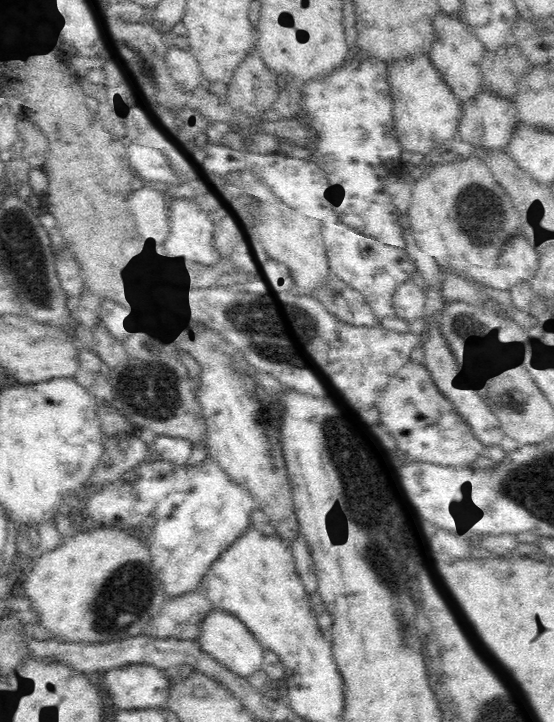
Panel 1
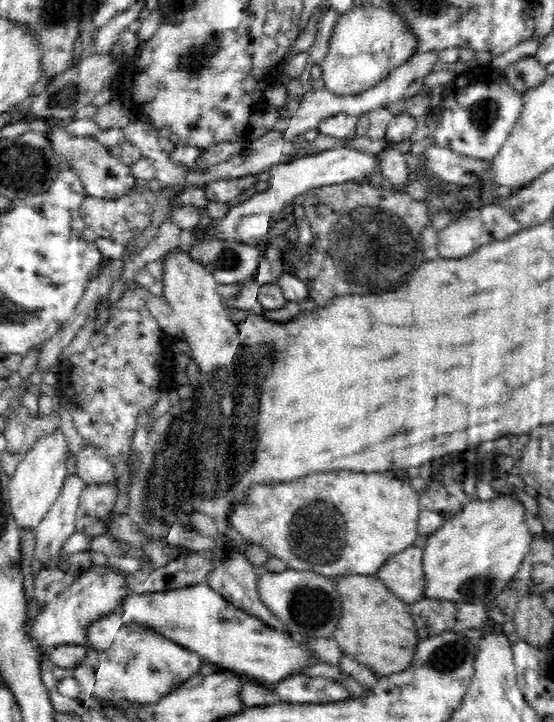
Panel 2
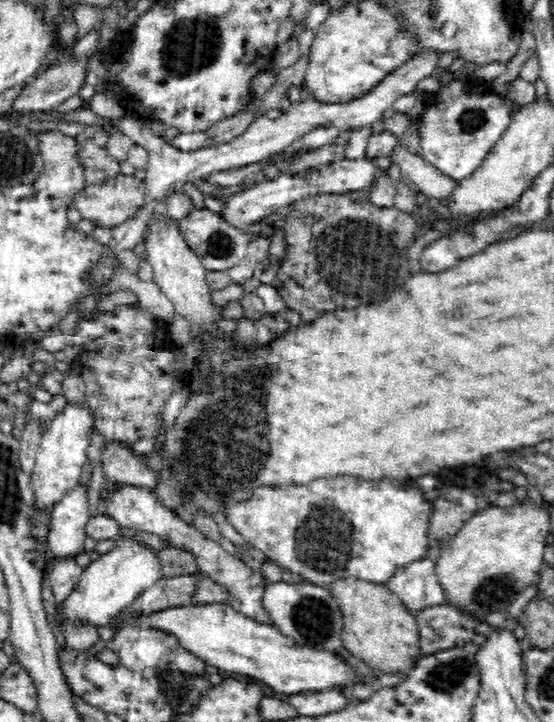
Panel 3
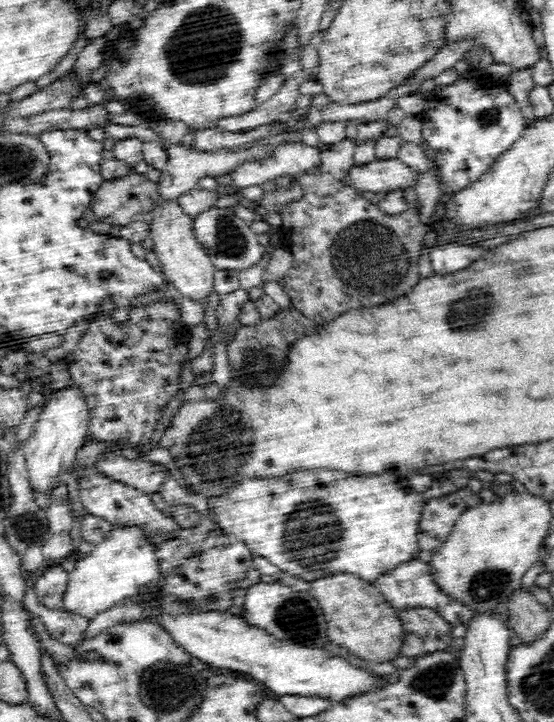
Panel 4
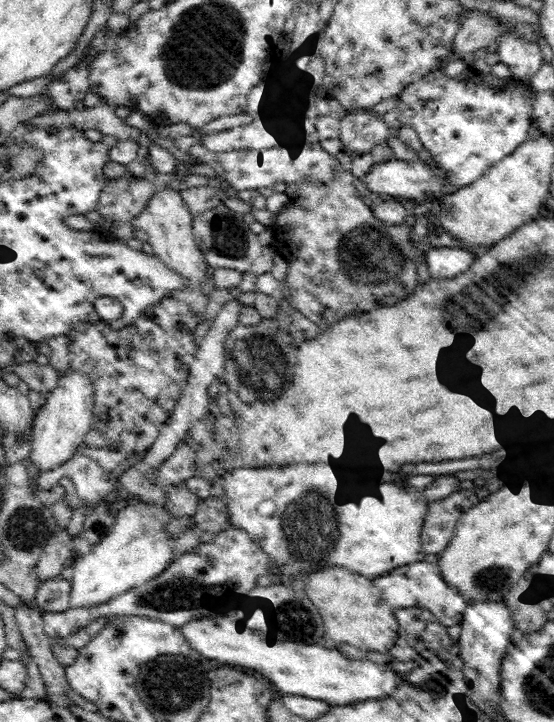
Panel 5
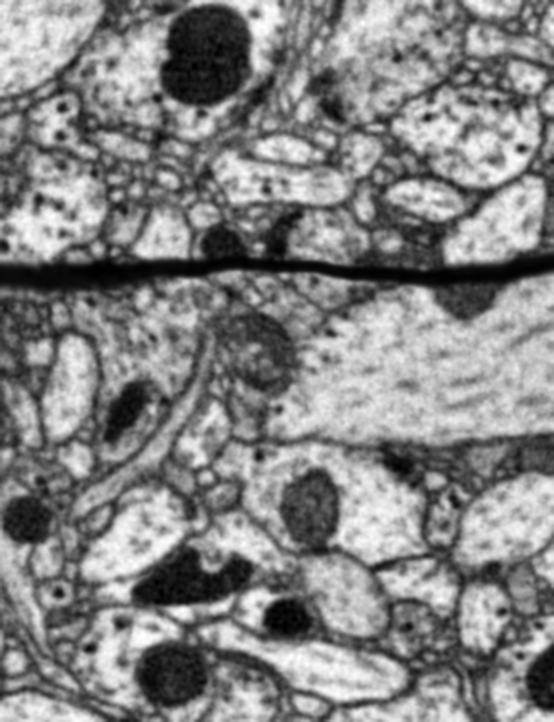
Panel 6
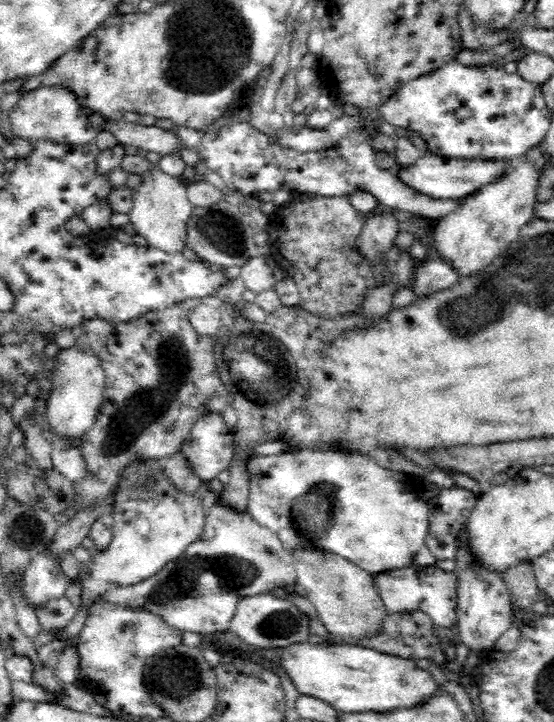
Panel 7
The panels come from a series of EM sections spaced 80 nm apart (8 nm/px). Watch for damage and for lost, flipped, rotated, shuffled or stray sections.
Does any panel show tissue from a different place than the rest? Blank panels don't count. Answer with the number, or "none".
1

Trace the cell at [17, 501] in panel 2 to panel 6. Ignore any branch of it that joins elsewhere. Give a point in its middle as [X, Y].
[70, 393]

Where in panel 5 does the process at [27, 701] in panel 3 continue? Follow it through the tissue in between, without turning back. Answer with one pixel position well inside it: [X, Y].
[10, 676]

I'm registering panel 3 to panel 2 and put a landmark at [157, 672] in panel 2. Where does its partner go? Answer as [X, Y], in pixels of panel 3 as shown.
[165, 684]

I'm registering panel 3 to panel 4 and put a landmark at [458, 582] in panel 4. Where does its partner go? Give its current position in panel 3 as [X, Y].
[470, 582]

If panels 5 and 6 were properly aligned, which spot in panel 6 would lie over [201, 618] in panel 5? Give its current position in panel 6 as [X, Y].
[201, 612]

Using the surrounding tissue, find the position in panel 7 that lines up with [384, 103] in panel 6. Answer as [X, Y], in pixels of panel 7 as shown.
[383, 86]

